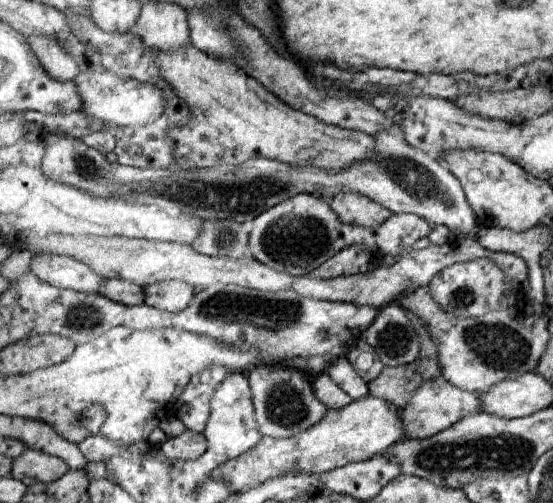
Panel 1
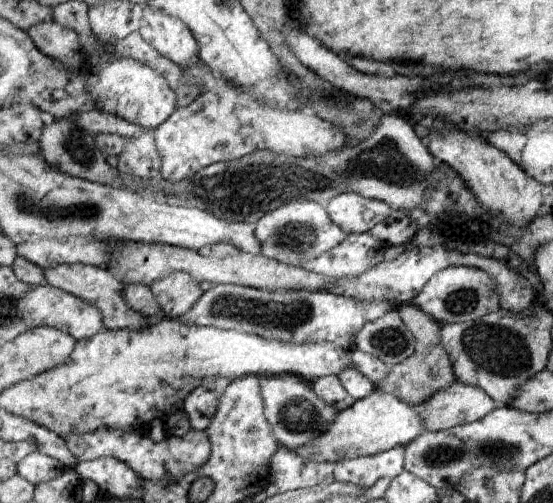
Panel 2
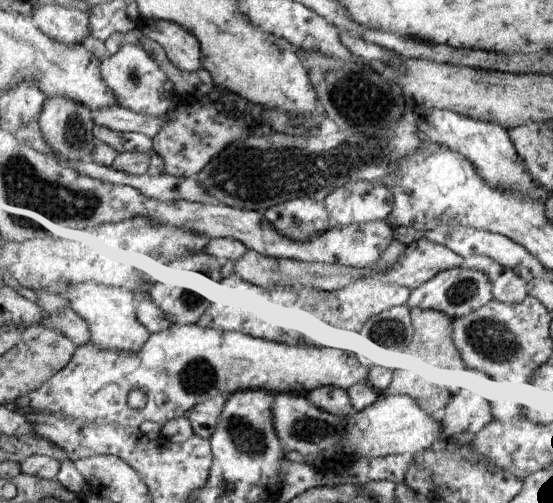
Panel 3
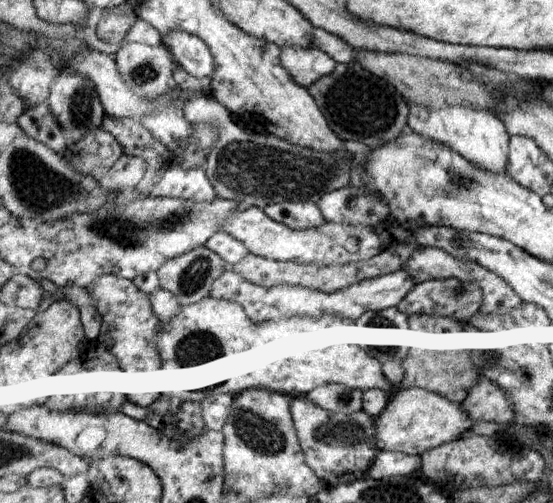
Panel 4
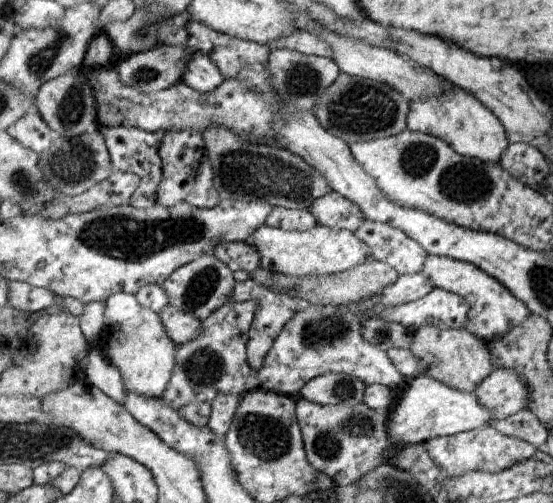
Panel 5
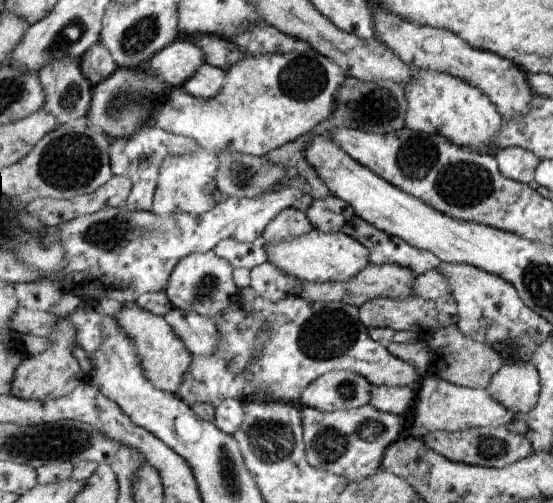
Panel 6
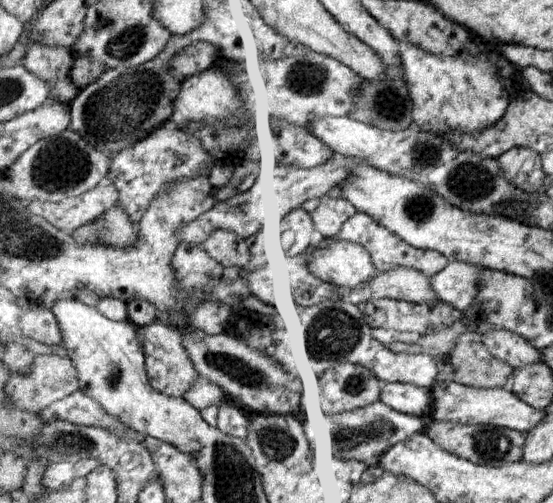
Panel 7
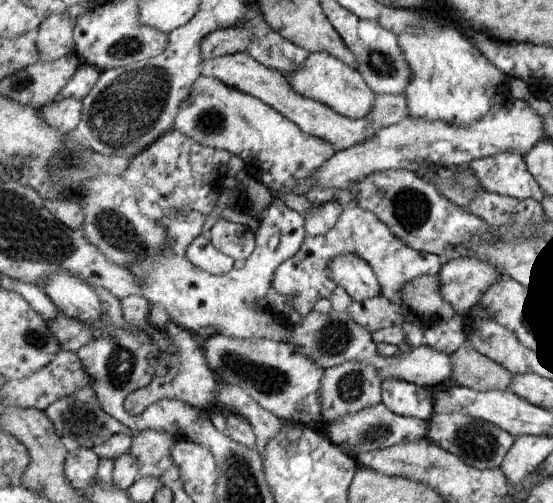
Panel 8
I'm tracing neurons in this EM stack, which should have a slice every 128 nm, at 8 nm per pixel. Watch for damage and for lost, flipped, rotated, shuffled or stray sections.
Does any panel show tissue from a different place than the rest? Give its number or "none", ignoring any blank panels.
none

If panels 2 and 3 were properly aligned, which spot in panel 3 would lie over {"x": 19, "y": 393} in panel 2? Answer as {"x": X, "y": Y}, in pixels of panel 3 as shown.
{"x": 15, "y": 398}

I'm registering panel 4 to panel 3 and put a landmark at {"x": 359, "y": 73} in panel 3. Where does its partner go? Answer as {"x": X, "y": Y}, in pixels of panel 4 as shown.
{"x": 353, "y": 80}

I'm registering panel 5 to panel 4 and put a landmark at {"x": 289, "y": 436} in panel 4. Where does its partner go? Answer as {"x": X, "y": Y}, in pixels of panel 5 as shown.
{"x": 285, "y": 432}

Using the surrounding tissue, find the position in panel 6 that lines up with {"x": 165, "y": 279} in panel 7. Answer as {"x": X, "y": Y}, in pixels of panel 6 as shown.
{"x": 175, "y": 276}

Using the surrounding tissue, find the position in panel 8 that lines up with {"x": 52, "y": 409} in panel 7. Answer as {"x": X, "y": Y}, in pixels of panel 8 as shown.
{"x": 62, "y": 404}

